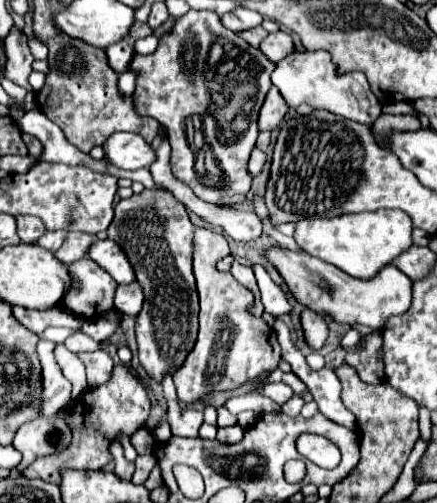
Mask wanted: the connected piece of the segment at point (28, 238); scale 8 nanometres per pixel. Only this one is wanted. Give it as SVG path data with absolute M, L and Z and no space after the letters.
M17 215L17 235L23 243L35 243L47 229L43 225L43 221L39 217L31 217L31 215Z

